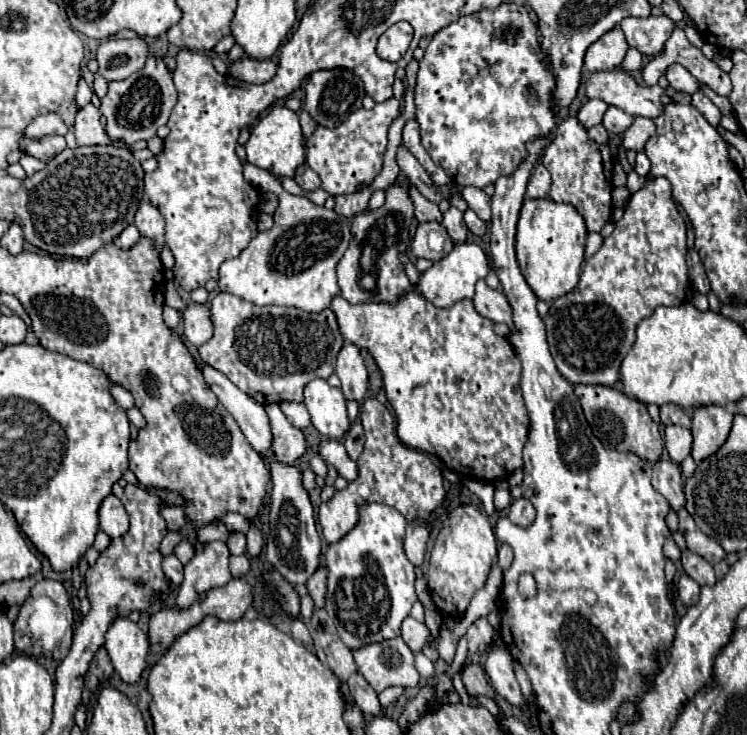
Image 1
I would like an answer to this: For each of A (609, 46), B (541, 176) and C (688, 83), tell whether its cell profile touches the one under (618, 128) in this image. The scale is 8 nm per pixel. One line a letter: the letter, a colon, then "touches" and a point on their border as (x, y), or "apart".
A: apart
B: apart
C: apart

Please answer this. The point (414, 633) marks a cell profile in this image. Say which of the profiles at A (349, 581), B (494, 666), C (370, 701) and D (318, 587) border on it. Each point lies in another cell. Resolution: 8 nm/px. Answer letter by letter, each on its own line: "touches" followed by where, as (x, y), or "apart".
A: touches (402, 622)
B: apart
C: apart
D: apart

